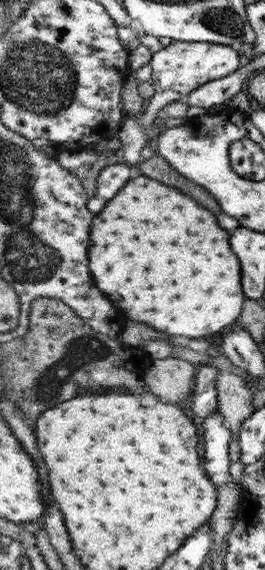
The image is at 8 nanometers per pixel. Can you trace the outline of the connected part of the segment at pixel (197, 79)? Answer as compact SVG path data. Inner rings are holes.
M175 41L163 50L154 53L151 64L154 68L151 82L156 91L150 98L147 109L139 116L141 124L147 129L166 106L184 100L207 83L230 77L239 70L241 62L239 62L239 54L232 46L211 42Z

